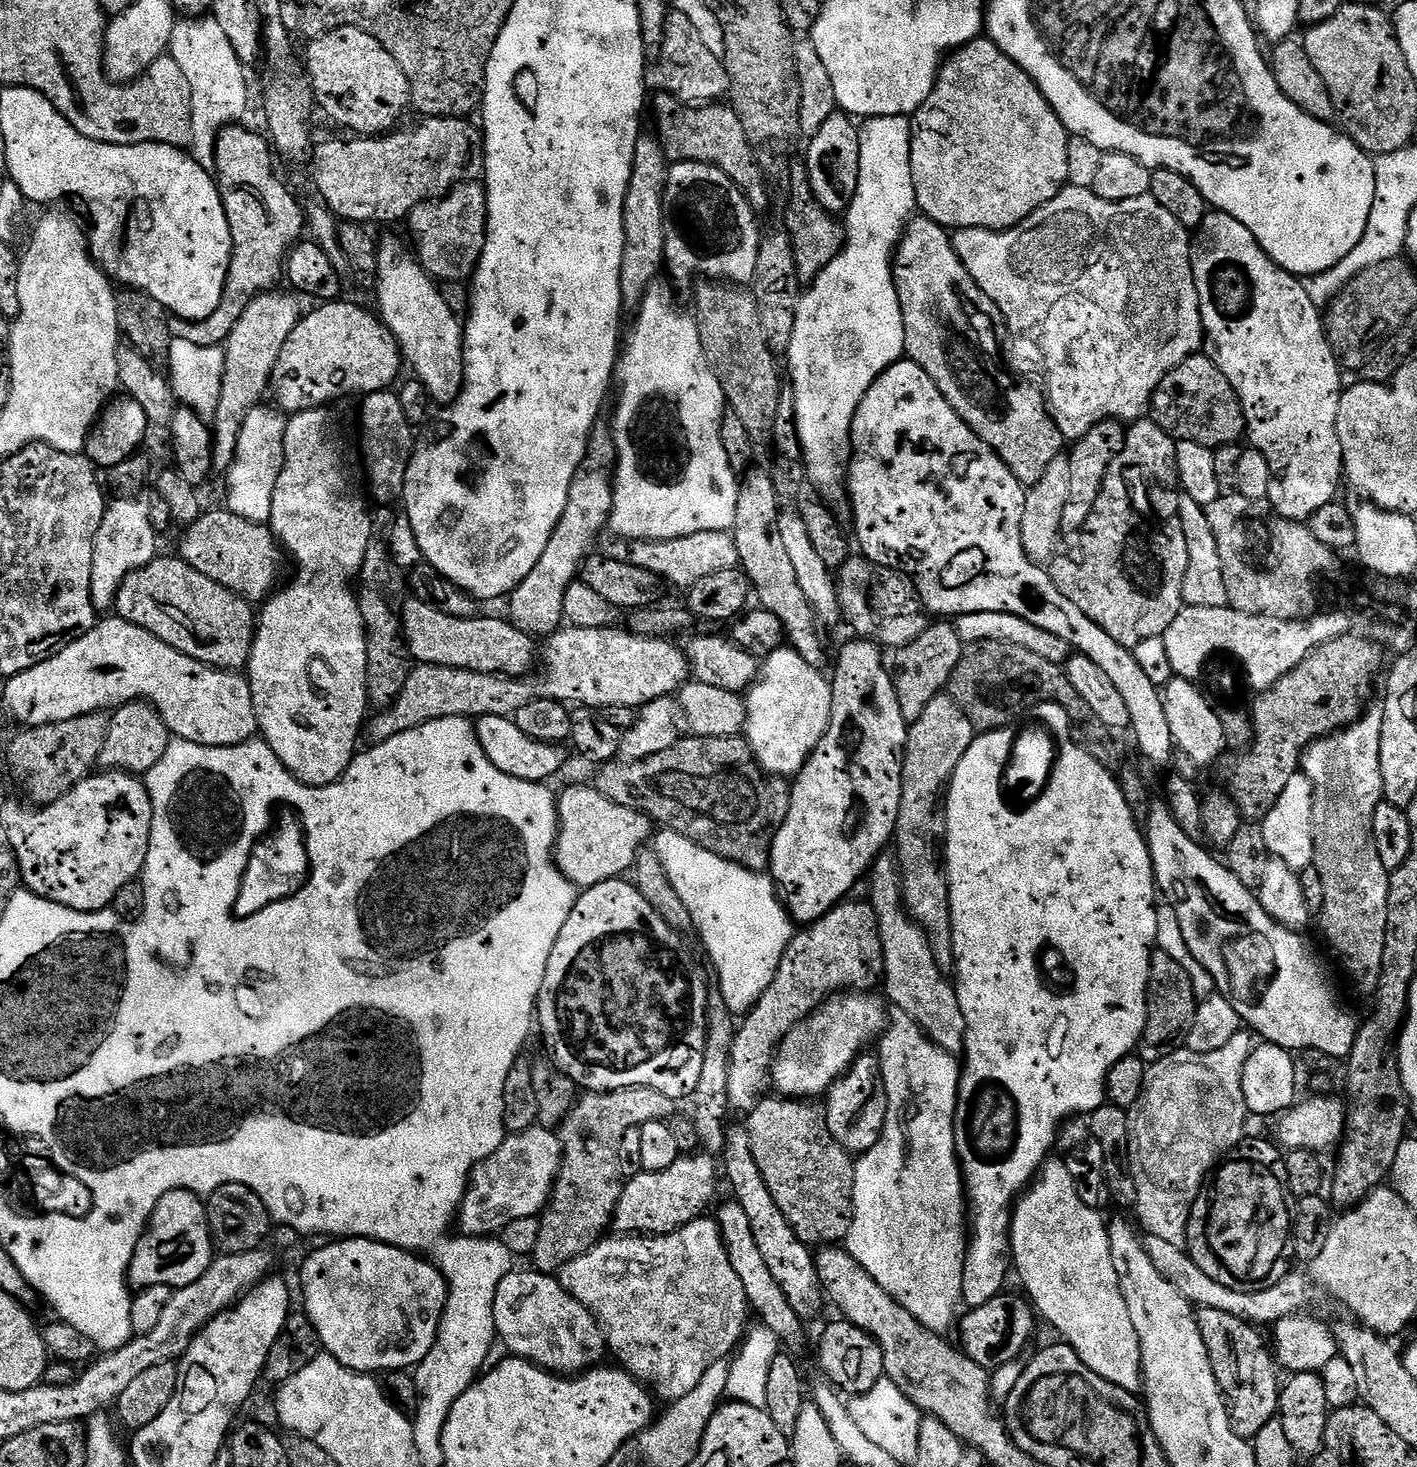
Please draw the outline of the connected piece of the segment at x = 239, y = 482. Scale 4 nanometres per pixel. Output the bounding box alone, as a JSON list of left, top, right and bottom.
[226,406,285,524]

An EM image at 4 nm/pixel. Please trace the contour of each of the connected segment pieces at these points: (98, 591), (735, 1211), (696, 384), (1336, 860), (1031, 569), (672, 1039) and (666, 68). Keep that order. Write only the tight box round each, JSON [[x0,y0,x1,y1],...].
[[90,498,158,610],[714,1200,805,1354],[610,282,738,542],[1302,706,1390,994],[846,358,1174,768],[535,879,709,1102],[658,10,729,106]]

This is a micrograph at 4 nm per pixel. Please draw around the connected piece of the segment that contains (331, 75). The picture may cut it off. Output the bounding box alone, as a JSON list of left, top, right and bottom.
[305,27,411,136]

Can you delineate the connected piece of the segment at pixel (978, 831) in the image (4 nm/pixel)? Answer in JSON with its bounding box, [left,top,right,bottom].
[944,728,1158,1308]

